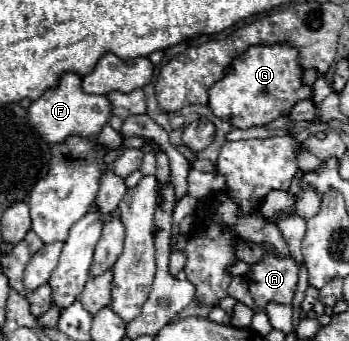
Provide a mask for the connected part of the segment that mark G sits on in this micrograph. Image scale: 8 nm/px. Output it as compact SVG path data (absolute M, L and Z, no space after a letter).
M255 44L249 46L241 56L237 56L225 70L225 76L215 82L209 88L209 110L221 118L221 120L229 120L229 124L233 124L233 128L253 128L253 126L265 126L271 124L273 120L277 120L279 116L287 116L293 108L293 104L301 102L301 100L311 100L313 98L313 88L303 84L303 68L299 64L299 52L297 48L293 48L291 44Z

